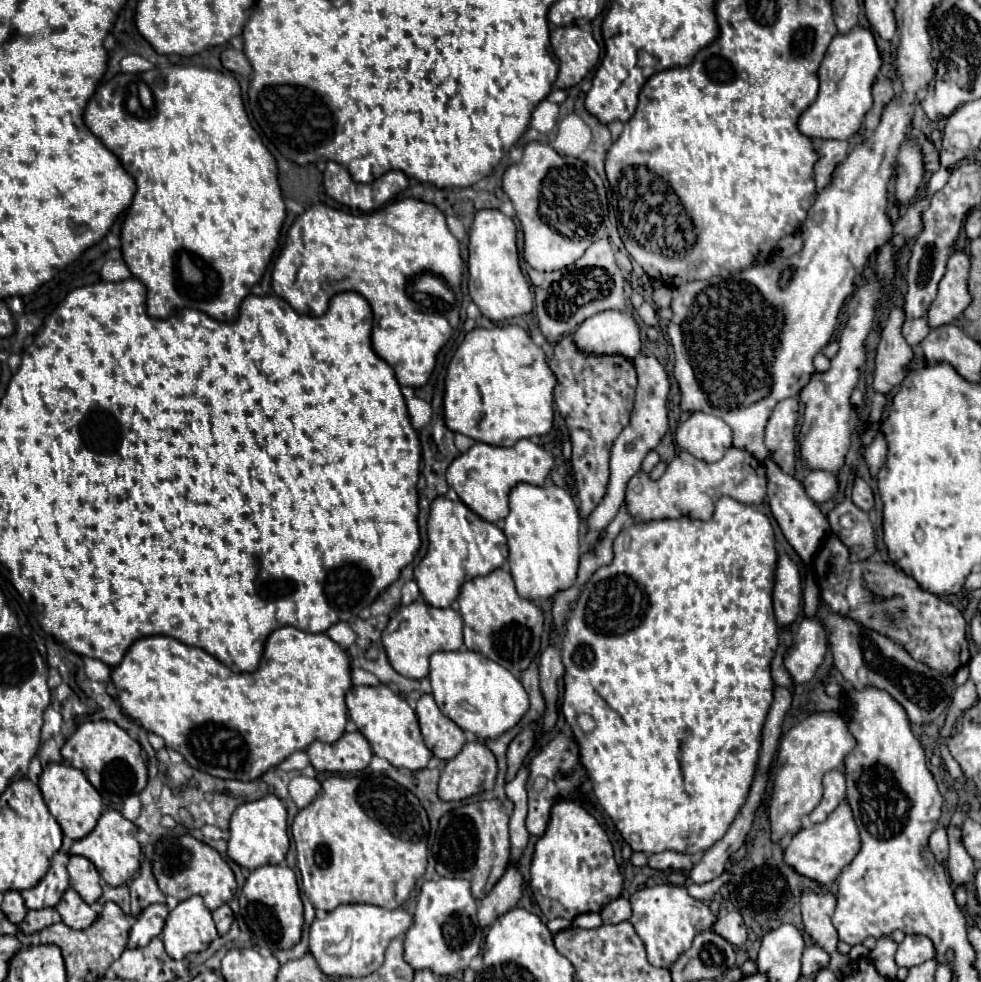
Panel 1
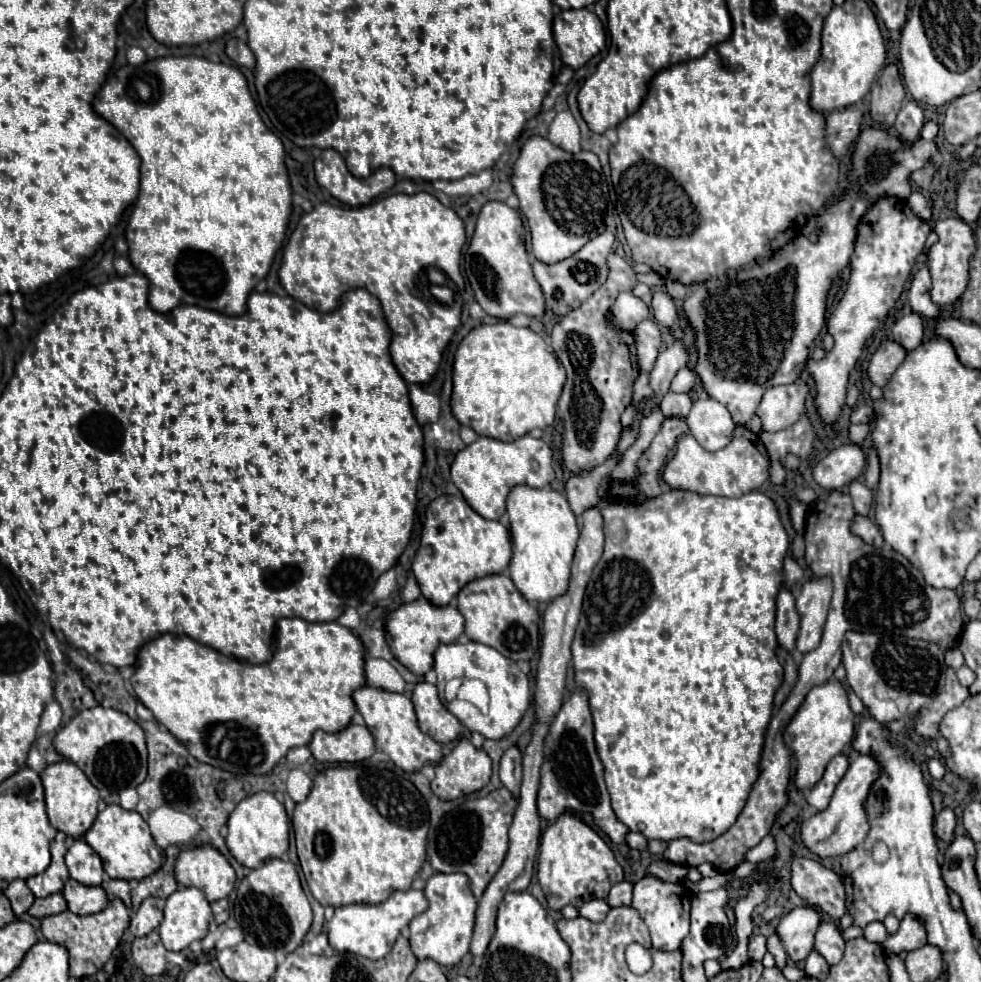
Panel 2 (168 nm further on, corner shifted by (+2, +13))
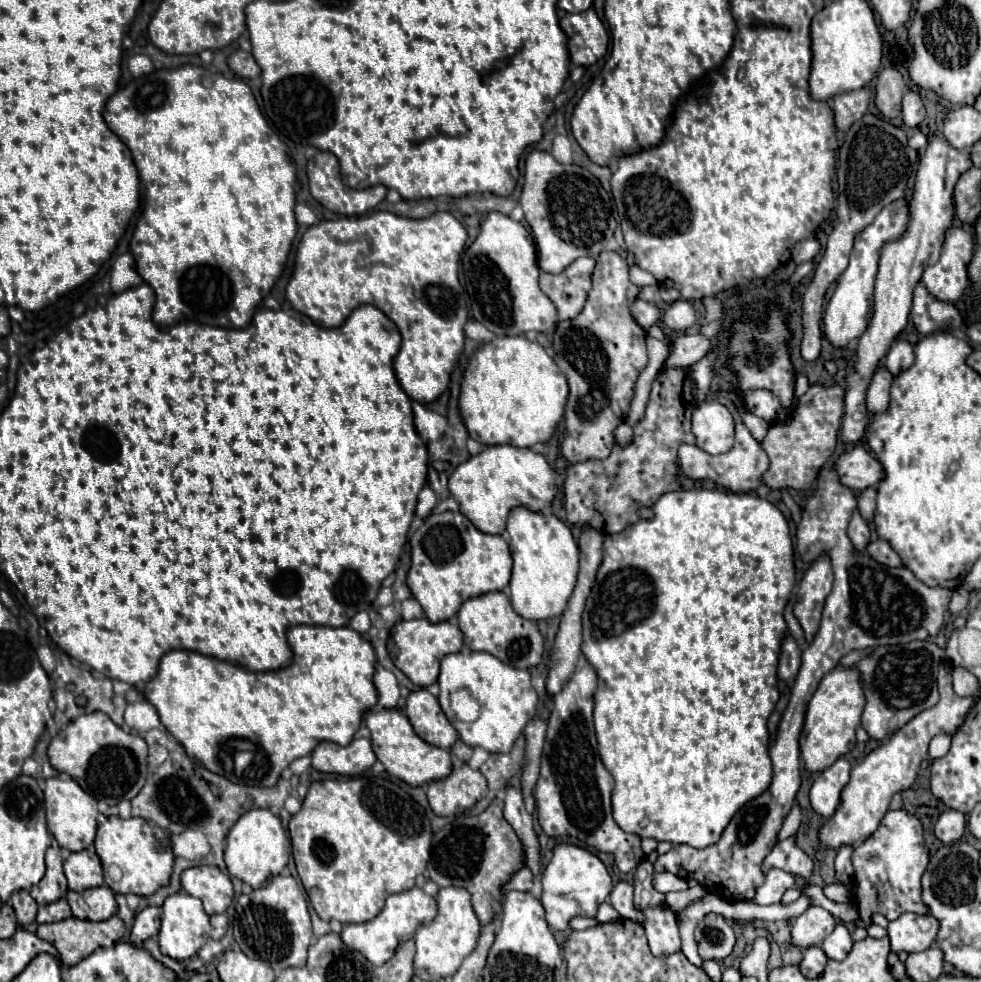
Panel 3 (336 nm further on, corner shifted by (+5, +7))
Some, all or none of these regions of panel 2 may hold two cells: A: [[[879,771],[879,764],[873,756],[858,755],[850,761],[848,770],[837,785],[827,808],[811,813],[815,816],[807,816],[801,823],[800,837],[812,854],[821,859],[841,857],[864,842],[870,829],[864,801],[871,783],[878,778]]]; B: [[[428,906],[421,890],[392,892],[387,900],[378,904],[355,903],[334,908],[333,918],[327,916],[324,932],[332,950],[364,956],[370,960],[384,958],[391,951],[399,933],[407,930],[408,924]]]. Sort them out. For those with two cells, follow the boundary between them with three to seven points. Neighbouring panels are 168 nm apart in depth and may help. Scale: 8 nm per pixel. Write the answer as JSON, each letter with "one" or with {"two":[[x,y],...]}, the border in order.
{"A":"one","B":"one"}

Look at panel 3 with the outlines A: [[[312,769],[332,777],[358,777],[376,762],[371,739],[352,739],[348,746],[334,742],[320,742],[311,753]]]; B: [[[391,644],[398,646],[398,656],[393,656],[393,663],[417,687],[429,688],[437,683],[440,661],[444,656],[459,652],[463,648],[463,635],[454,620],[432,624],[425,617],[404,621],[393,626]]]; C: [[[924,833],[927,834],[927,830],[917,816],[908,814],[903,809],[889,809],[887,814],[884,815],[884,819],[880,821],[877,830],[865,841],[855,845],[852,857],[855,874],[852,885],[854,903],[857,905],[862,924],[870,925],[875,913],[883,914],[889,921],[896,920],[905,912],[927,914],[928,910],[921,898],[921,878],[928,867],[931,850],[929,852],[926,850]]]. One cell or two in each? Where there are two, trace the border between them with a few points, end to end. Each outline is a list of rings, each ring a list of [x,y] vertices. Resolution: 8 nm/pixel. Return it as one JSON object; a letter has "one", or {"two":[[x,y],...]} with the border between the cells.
{"A":"one","B":"one","C":"one"}

